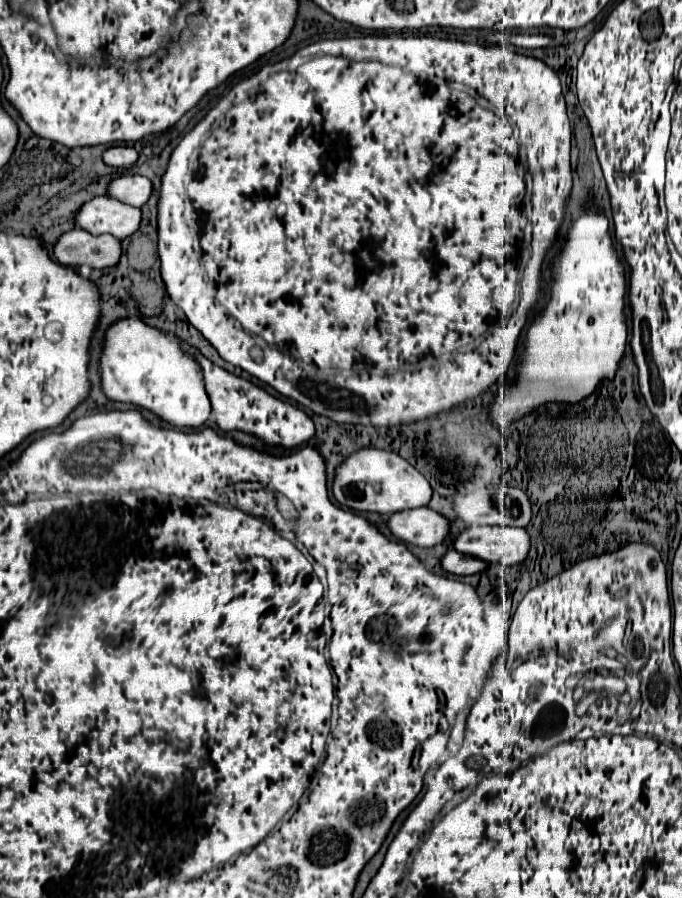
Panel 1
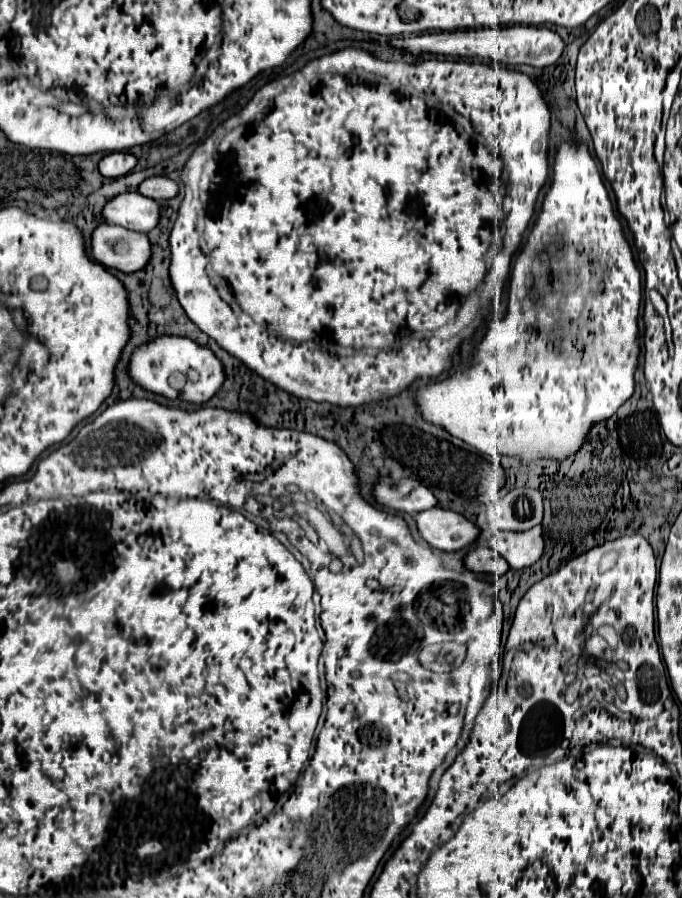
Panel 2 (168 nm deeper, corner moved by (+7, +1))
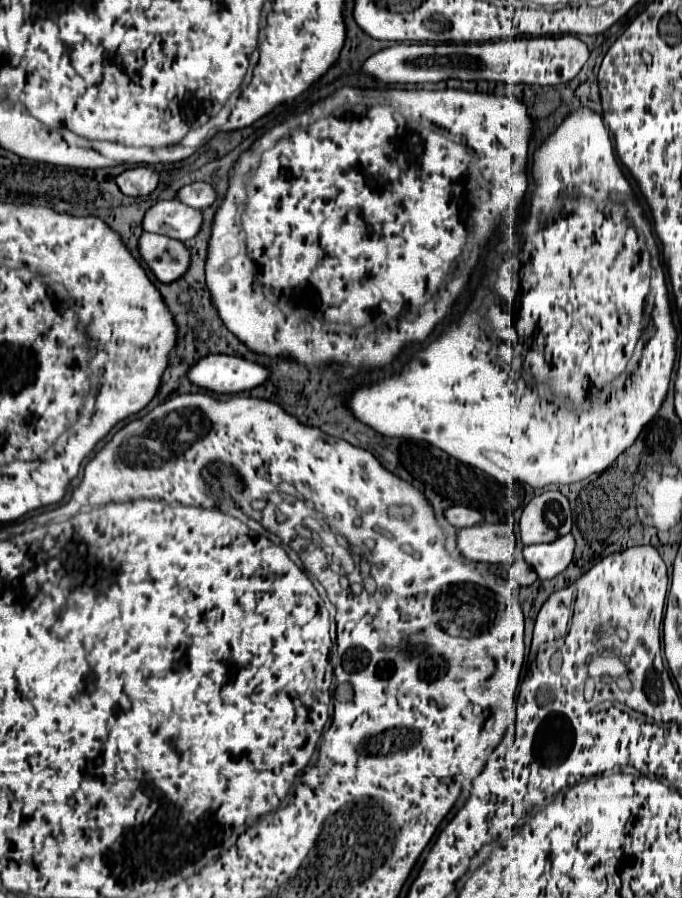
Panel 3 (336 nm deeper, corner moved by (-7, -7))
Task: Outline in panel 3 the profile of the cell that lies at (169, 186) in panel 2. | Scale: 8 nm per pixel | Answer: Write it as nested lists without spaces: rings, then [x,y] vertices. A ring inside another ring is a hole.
[[[190,183],[190,185],[184,185],[178,195],[176,195],[182,203],[186,203],[188,207],[194,207],[194,209],[204,209],[204,207],[210,207],[216,199],[216,193],[214,189],[208,185],[208,183]]]

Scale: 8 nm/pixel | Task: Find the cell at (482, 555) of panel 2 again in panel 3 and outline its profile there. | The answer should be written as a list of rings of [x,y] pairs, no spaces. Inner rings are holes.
[[[518,559],[518,561],[514,561],[510,565],[510,573],[512,573],[512,577],[514,577],[514,581],[518,585],[532,585],[538,579],[538,575],[534,573],[534,569],[528,563],[524,563],[522,559]]]

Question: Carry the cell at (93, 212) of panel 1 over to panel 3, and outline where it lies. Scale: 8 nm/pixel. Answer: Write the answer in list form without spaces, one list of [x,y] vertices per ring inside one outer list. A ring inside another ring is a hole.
[[[176,199],[154,203],[142,219],[142,229],[148,233],[160,233],[170,239],[186,241],[198,233],[202,225],[202,213]]]

